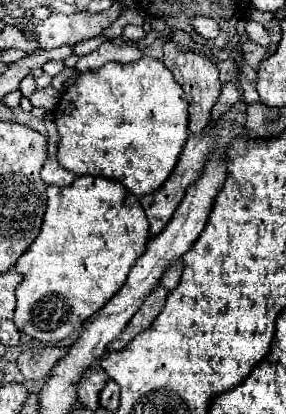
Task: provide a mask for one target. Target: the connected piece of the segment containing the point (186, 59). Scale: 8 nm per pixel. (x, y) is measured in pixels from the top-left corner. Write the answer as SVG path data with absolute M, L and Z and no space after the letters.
M167 40L163 46L163 64L171 70L171 74L175 76L175 82L185 90L185 96L189 102L189 130L191 130L191 134L201 136L205 126L209 124L211 108L221 94L221 82L219 82L217 66L209 58L195 54L195 52L189 52L189 50L181 48L179 44L175 44L173 40Z

